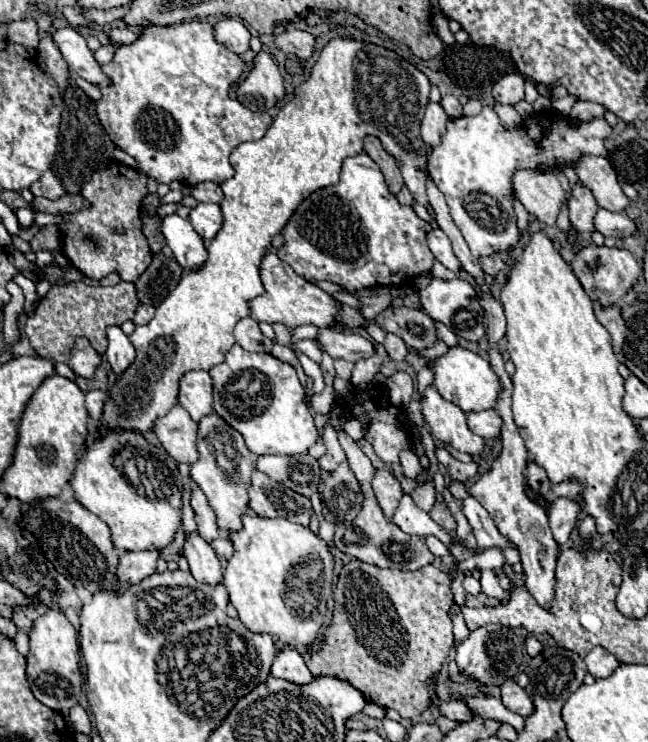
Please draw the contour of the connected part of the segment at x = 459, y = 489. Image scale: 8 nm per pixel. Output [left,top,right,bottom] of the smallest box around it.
[448,478,470,500]

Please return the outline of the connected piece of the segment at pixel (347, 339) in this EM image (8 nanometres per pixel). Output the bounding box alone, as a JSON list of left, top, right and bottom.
[314,328,374,362]

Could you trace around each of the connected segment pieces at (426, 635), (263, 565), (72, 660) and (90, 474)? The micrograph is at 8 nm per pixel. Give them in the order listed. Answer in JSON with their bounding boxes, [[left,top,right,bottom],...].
[[308,560,454,718],[224,514,334,648],[26,608,82,716],[70,428,184,550]]

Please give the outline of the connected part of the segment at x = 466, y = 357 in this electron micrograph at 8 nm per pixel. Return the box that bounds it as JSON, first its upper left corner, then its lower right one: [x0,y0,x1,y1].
[432,346,500,412]

